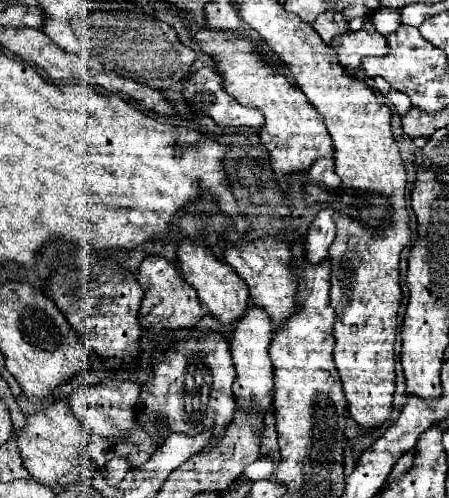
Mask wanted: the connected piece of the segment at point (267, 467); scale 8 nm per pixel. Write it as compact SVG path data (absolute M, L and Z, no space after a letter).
M259 458L255 460L253 464L249 464L249 468L245 468L243 472L243 480L249 478L249 482L255 482L255 480L267 480L271 478L271 474L275 472L277 464L271 460L271 458Z

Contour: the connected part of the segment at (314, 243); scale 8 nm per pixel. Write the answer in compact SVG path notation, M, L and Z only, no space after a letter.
M323 206L315 222L311 224L305 240L303 240L303 258L309 264L319 264L327 260L327 250L335 238L335 222L333 222L333 208Z

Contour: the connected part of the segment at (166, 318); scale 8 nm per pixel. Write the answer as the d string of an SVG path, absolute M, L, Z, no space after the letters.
M147 256L139 268L137 282L145 290L141 310L139 310L139 322L143 328L153 332L173 332L173 330L185 330L195 328L197 322L207 314L205 308L201 308L197 292L193 286L189 286L177 272L177 268L159 256Z

